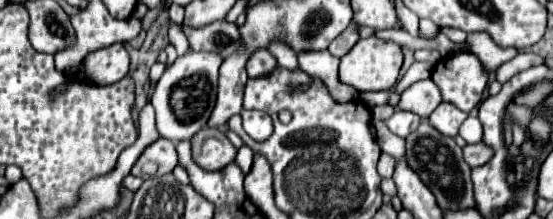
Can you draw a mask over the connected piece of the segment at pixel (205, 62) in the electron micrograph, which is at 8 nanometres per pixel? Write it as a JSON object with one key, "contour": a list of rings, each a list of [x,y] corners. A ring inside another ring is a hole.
{"contour":[[[190,50],[182,58],[178,58],[170,68],[166,68],[162,78],[154,86],[150,98],[150,104],[156,108],[156,124],[162,138],[168,138],[176,144],[182,140],[190,140],[202,126],[206,126],[216,102],[218,68],[222,62],[224,58],[220,54]]]}

